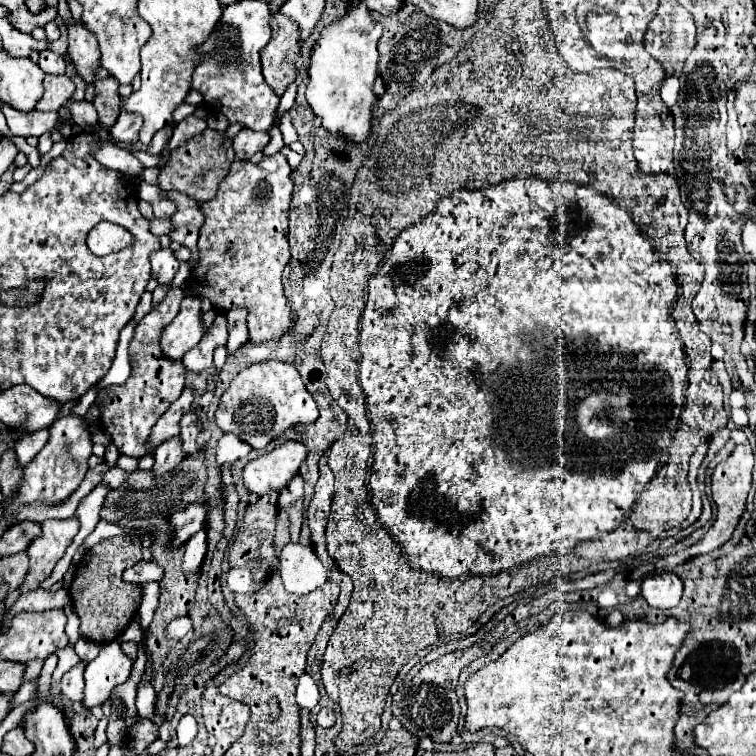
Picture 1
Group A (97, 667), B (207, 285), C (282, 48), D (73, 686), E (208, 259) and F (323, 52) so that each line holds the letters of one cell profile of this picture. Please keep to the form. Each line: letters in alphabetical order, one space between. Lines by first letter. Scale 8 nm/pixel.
A
B E
C
D
F

